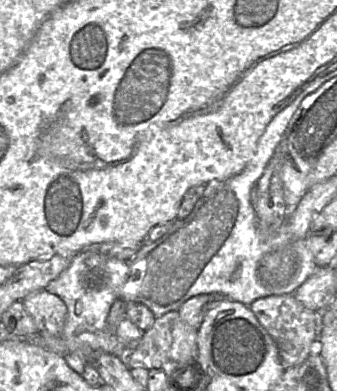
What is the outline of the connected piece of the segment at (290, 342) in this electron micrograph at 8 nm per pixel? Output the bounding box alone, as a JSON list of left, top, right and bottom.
[249,294,320,369]

